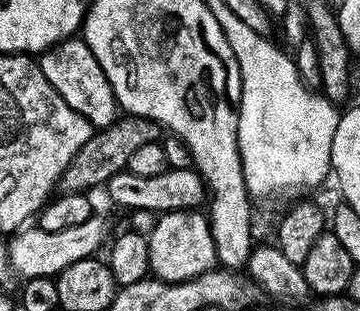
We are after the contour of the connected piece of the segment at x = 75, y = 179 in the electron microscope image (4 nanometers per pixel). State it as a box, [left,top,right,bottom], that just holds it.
[60,115,163,194]

